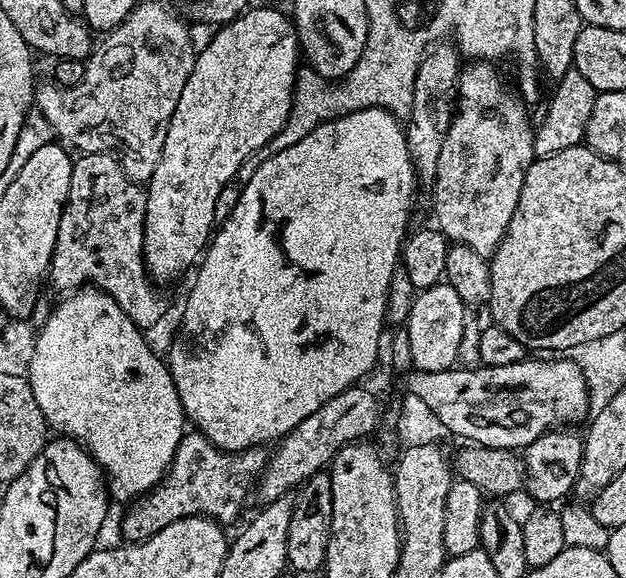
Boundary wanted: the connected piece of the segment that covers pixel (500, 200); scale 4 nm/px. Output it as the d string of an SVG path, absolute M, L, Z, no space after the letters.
M469 62L461 69L461 79L457 82L457 107L449 133L443 138L443 150L439 150L437 177L431 189L433 195L433 216L435 227L453 244L471 246L475 254L492 257L501 239L511 226L515 206L519 206L519 194L527 170L533 165L534 125L529 125L529 116L521 105L522 97L505 85L503 77L497 73L498 65L493 62Z

